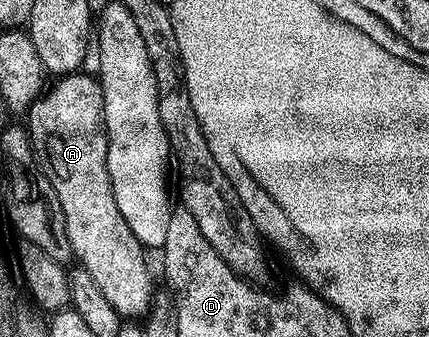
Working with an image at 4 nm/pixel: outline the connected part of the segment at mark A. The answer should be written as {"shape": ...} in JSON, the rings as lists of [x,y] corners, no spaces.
{"shape":[[[82,71],[62,76],[60,79],[54,81],[57,82],[54,85],[52,82],[27,110],[27,116],[29,116],[27,128],[29,131],[29,143],[33,147],[33,156],[41,172],[45,174],[46,179],[51,183],[51,187],[55,187],[55,195],[59,195],[59,207],[63,207],[63,219],[67,223],[67,239],[69,240],[69,245],[73,248],[73,257],[76,260],[81,260],[78,261],[80,268],[90,272],[91,279],[95,279],[95,283],[99,283],[99,287],[103,291],[103,296],[111,302],[111,307],[115,307],[117,313],[120,313],[127,319],[137,319],[137,316],[140,318],[142,315],[148,314],[155,292],[155,286],[153,286],[153,277],[149,274],[149,265],[145,262],[147,250],[144,245],[139,243],[139,239],[135,239],[131,227],[127,227],[127,219],[123,219],[123,211],[119,211],[119,203],[115,203],[115,191],[111,187],[111,175],[107,171],[109,140],[107,139],[107,131],[105,130],[105,104],[103,103],[101,82],[96,76]]]}

